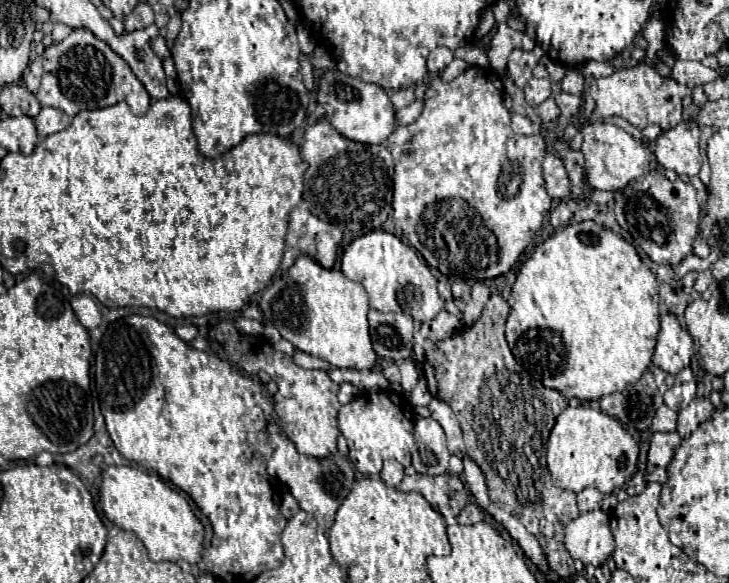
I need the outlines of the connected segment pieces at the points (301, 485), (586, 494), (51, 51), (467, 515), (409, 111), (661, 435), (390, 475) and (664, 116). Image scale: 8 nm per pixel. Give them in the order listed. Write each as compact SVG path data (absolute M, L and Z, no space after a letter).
M269 420L265 426L265 432L269 436L271 448L273 448L273 456L267 462L267 472L269 476L277 476L283 484L289 486L291 494L295 496L295 500L299 502L299 506L313 514L321 532L327 534L329 528L333 526L335 520L335 512L341 506L341 502L345 500L345 496L351 492L351 486L355 482L355 466L349 462L347 456L347 442L341 436L339 444L337 444L337 452L325 458L313 458L313 456L305 456L299 454L295 444L281 432L281 428L277 426L275 420Z
M585 488L577 494L577 504L581 512L589 512L589 510L599 510L601 508L601 500L603 494L597 492L597 488Z
M73 30L63 42L45 48L43 68L45 74L37 92L37 100L41 106L63 110L67 116L75 116L81 110L107 108L123 100L129 102L135 116L143 116L151 104L151 96L131 72L129 64L89 30Z
M467 504L457 516L459 524L477 524L481 520L483 520L483 512L481 512L481 508L477 504Z
M415 100L413 104L409 104L407 108L397 112L397 124L403 124L403 126L413 124L419 118L421 110L423 110L423 100Z
M655 432L651 438L651 448L649 448L649 466L661 466L667 468L669 462L673 460L673 454L677 452L681 444L681 436L677 432Z
M387 460L387 462L383 464L383 470L381 470L381 480L383 480L387 486L399 488L399 484L401 484L403 476L405 476L403 466L401 466L397 460Z
M641 64L635 68L619 70L613 76L595 80L595 84L591 84L591 94L597 102L597 108L593 110L591 120L619 116L641 130L649 124L659 124L663 130L669 130L681 122L681 116L683 116L681 100L685 96L691 96L691 88L685 88L669 78L663 78L653 68Z

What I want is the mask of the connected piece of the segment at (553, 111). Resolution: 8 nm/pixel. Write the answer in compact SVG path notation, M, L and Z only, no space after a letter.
M549 96L545 102L541 102L539 106L535 106L535 112L543 120L543 124L551 124L559 116L559 108L557 108L553 96Z

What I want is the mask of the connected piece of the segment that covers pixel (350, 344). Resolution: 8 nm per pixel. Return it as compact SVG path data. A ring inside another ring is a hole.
M303 256L293 264L287 278L277 276L275 282L263 290L259 308L265 320L301 352L319 356L337 368L369 370L377 364L367 324L369 296L361 284L349 280L343 272L321 268Z

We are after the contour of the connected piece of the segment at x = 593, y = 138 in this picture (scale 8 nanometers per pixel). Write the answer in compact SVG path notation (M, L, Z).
M587 122L581 128L583 146L581 152L585 154L585 174L587 184L595 190L621 190L637 176L643 176L651 170L651 158L643 144L639 144L631 134L615 124L605 122Z

